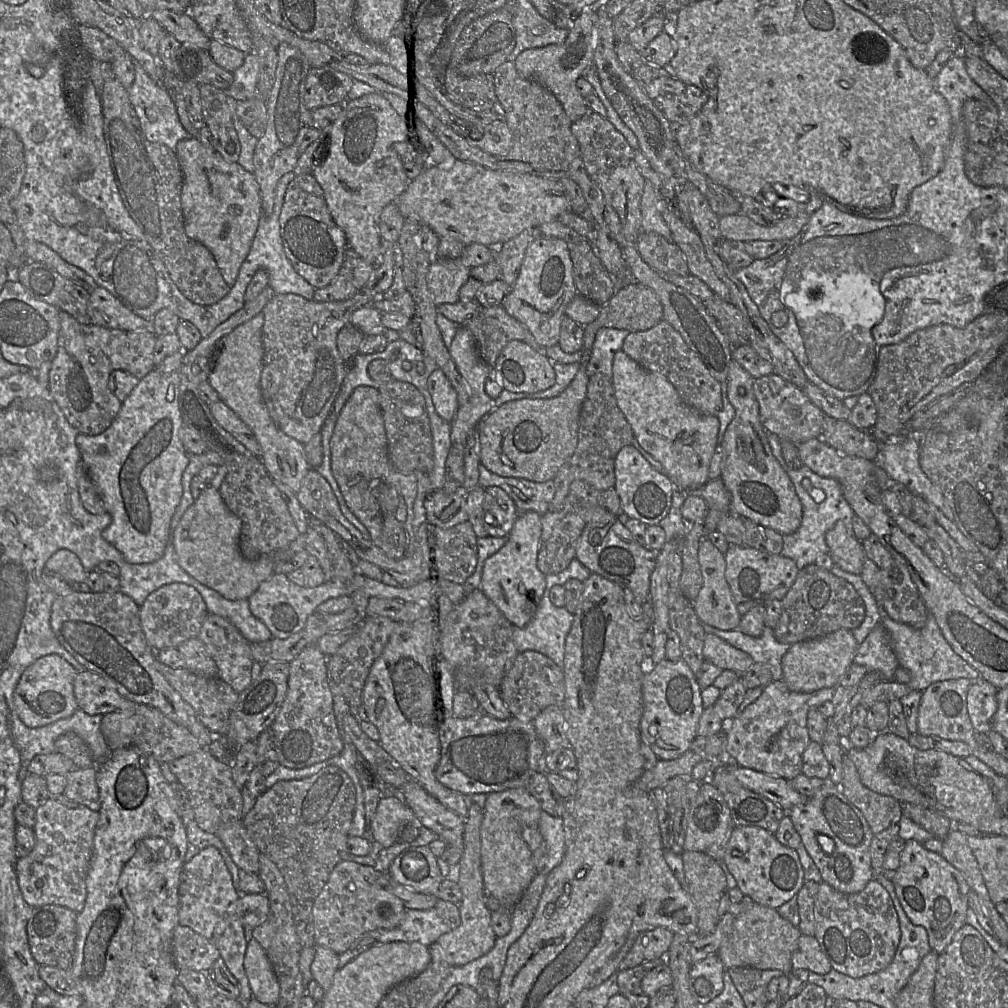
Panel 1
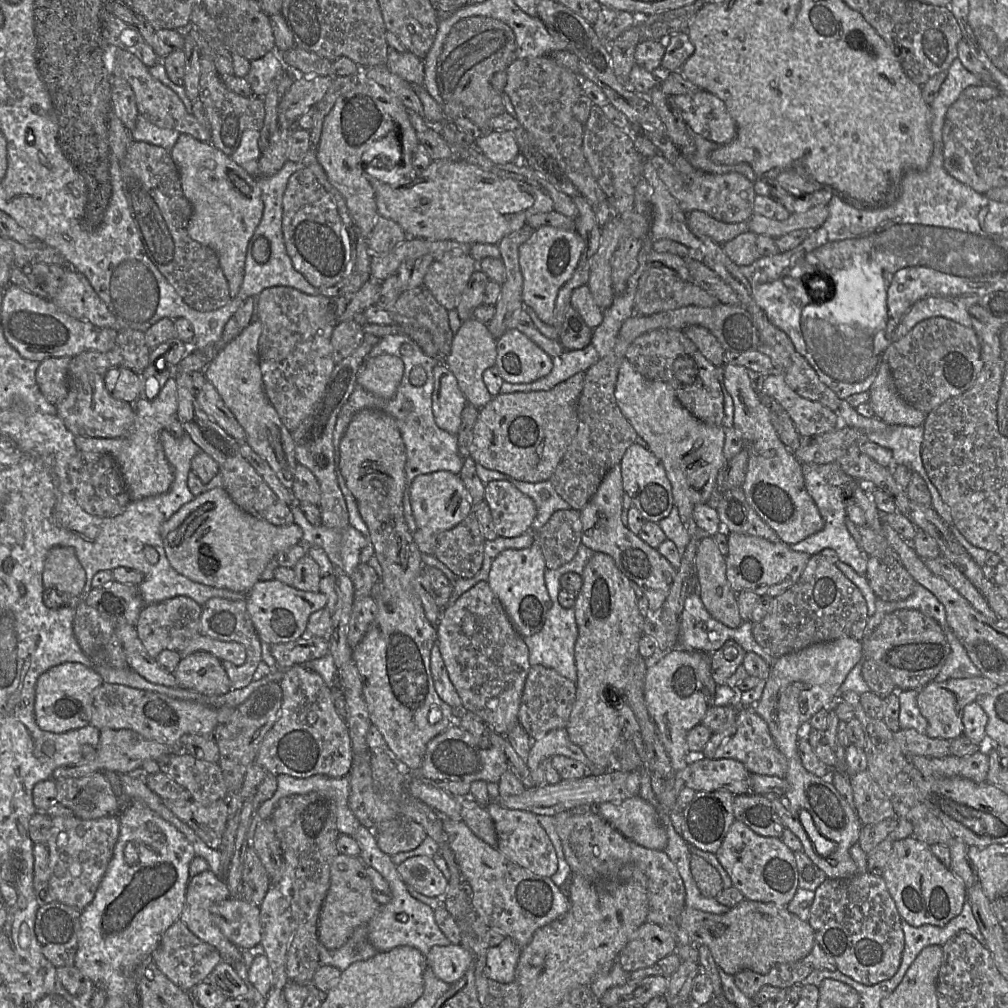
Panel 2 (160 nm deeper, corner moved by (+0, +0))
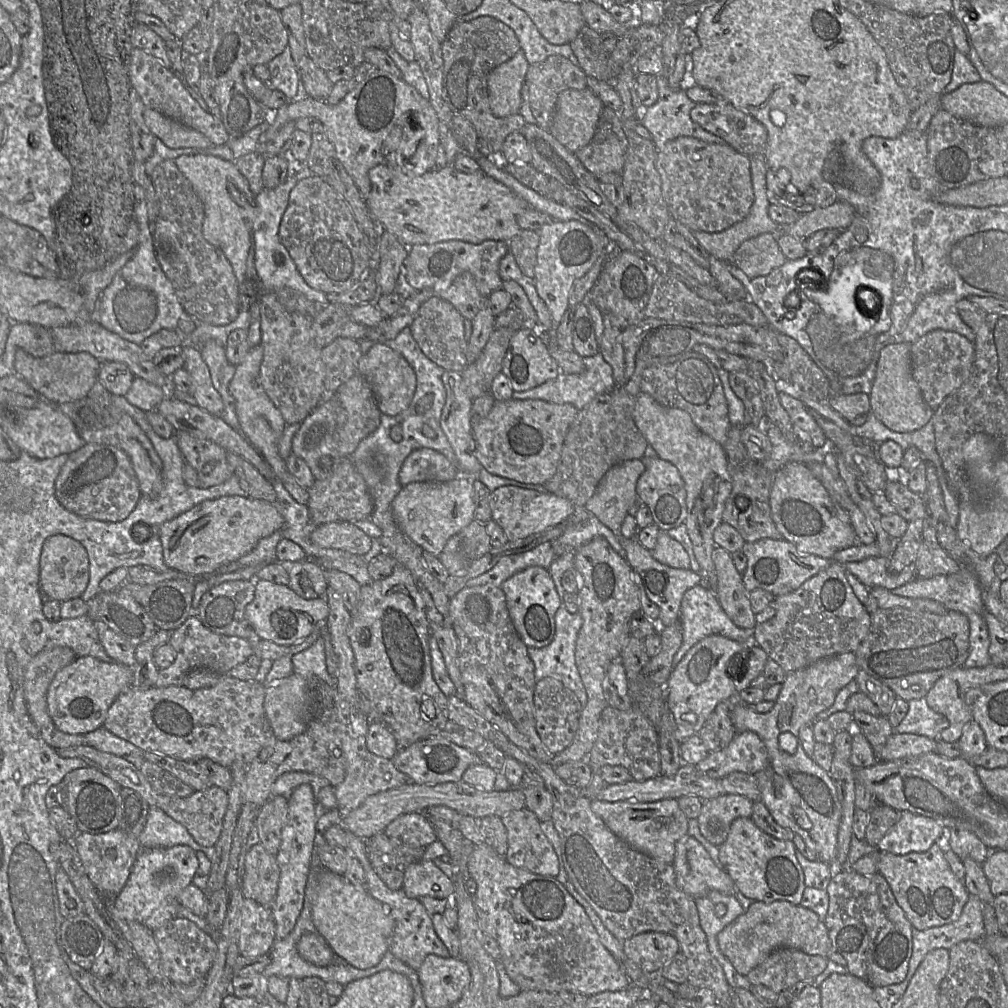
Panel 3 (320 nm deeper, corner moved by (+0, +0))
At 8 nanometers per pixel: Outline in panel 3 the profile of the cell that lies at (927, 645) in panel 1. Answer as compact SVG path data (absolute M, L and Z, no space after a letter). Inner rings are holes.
M965 545L965 558L971 568L962 567L958 573L947 576L937 575L931 578L915 578L905 585L891 590L893 594L902 597L935 600L943 604L948 611L961 612L968 618L970 627L970 653L963 665L964 668L983 668L991 664L989 655L990 637L984 619L986 608L983 601L983 594L988 592L999 597L1002 581L993 570L994 563L998 557L996 552L986 557L981 557L968 545Z

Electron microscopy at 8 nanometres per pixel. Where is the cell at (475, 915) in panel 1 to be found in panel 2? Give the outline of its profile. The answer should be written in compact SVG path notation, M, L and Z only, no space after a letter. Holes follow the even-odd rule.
M461 944L433 946L426 960L435 976L449 985L463 978L474 963L472 953Z

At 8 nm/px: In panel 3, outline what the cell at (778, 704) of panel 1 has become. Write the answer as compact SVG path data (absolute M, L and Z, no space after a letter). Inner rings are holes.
M752 731L736 733L725 747L710 752L696 768L713 779L733 772L755 775L767 764L767 750L760 737Z

